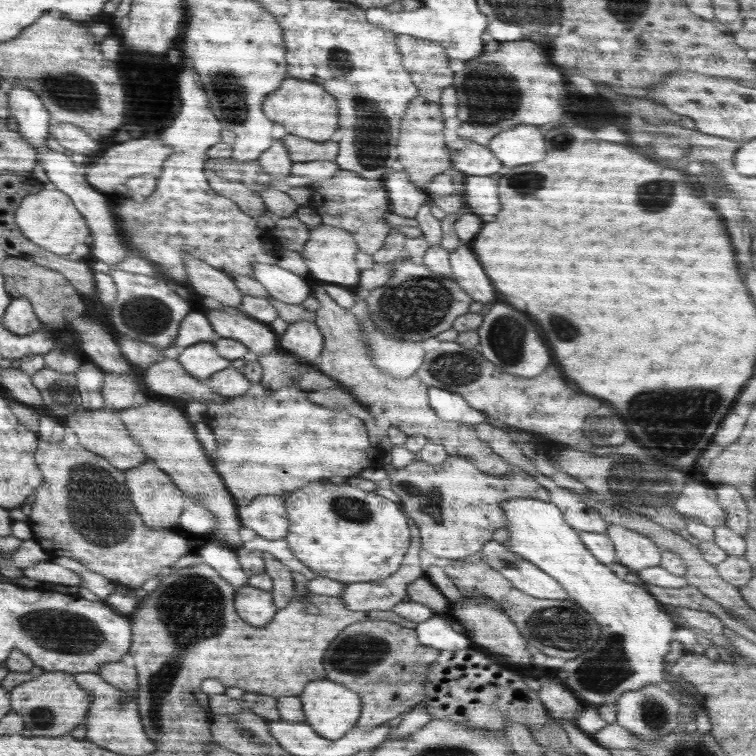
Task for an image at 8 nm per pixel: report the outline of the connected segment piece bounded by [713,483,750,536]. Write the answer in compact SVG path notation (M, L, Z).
M717 483L713 485L718 502L725 508L727 519L726 526L732 529L732 532L744 536L748 528L748 513L745 498L740 491L731 484Z

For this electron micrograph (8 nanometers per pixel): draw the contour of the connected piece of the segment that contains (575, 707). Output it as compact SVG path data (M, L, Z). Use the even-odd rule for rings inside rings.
M548 678L538 690L538 697L548 714L557 722L560 720L576 722L581 710L581 701L568 690L566 685Z

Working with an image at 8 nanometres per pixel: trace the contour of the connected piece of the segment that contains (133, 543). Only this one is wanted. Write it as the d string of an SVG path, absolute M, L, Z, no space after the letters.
M40 440L34 458L36 466L44 474L44 484L36 490L36 502L32 504L30 516L26 521L32 530L33 539L49 557L68 556L114 583L136 588L150 578L160 575L162 568L176 564L180 557L193 551L188 545L188 536L183 532L180 534L178 529L153 529L144 524L133 507L124 471L112 466L104 457L86 450L80 444L69 446L63 440Z

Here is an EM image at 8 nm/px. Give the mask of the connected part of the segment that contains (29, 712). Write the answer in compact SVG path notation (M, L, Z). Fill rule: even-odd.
M47 672L30 682L12 688L10 704L24 721L22 736L59 737L74 730L87 716L90 698L76 682L75 676L66 672Z

